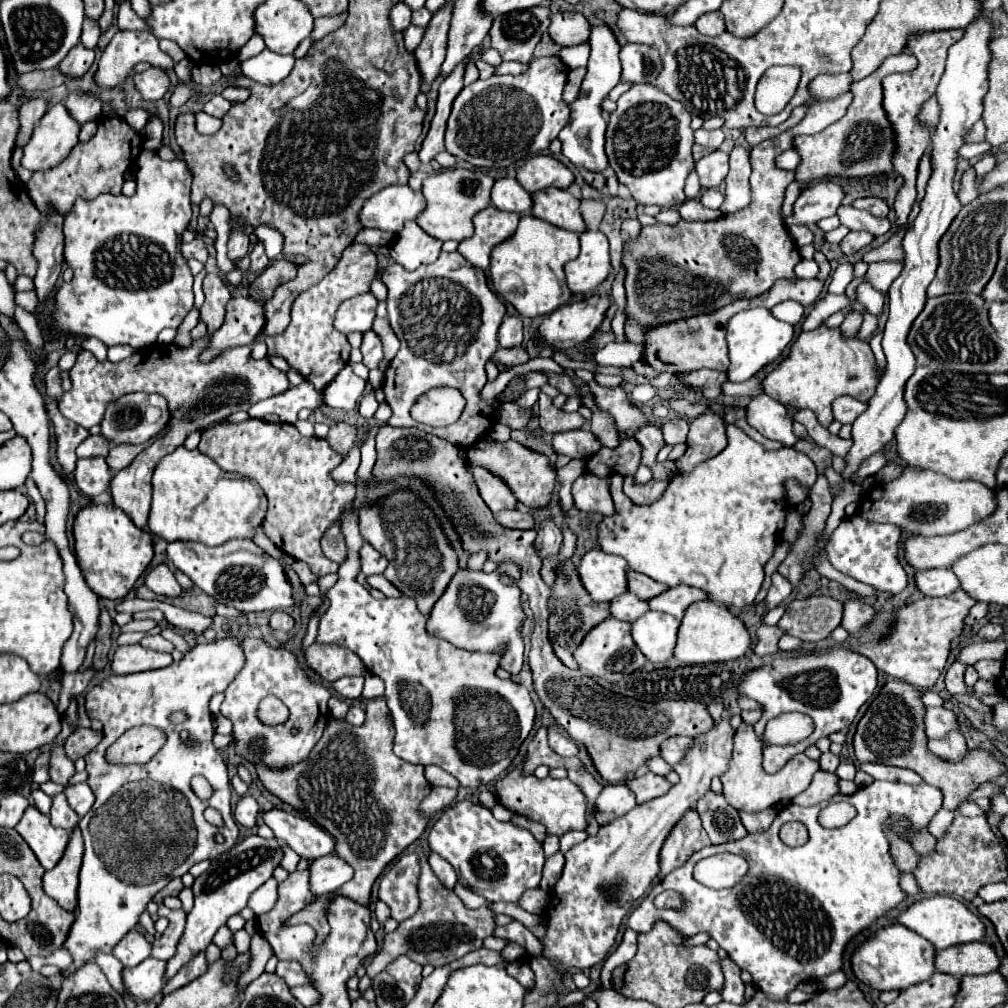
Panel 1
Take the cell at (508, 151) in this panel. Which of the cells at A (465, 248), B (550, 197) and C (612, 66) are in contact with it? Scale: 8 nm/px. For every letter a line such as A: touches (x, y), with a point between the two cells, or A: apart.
A: apart
B: apart
C: touches (567, 122)

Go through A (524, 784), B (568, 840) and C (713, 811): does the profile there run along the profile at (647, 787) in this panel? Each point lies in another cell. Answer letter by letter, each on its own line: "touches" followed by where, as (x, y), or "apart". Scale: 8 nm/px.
A: apart
B: apart
C: apart

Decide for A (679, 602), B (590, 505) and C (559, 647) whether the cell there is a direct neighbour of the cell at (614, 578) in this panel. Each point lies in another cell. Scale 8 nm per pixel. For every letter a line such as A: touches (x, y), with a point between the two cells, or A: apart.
A: apart
B: apart
C: touches (588, 591)

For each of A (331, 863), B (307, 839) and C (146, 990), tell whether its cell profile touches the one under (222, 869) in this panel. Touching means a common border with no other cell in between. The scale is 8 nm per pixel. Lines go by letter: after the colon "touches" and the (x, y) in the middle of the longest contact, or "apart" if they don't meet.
A: apart
B: touches (279, 840)
C: touches (165, 970)

